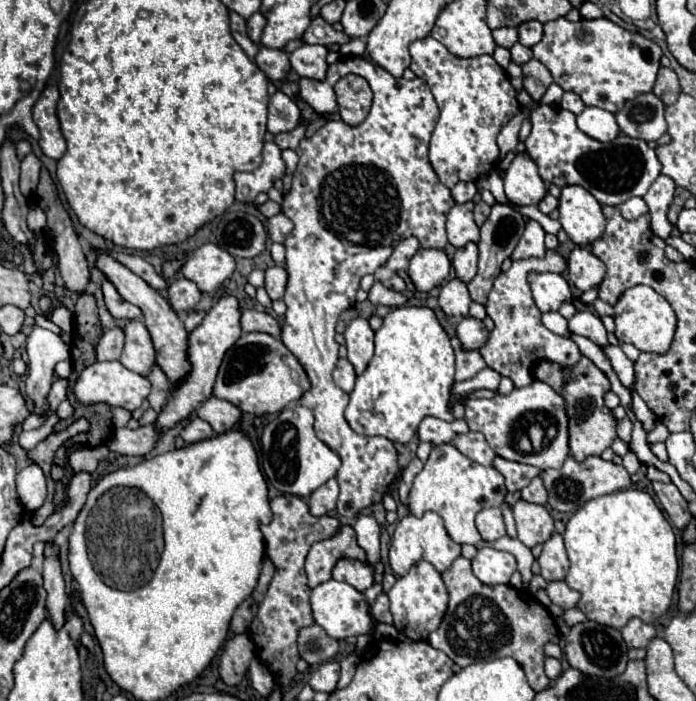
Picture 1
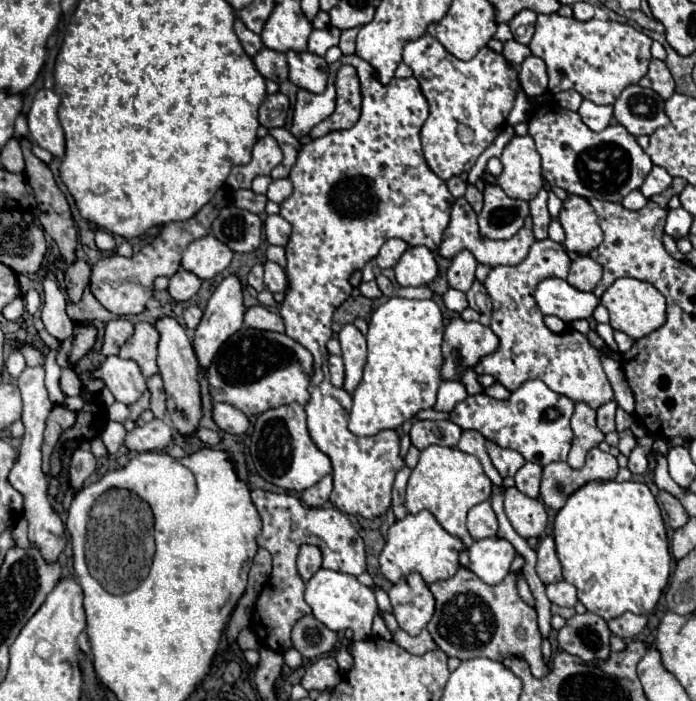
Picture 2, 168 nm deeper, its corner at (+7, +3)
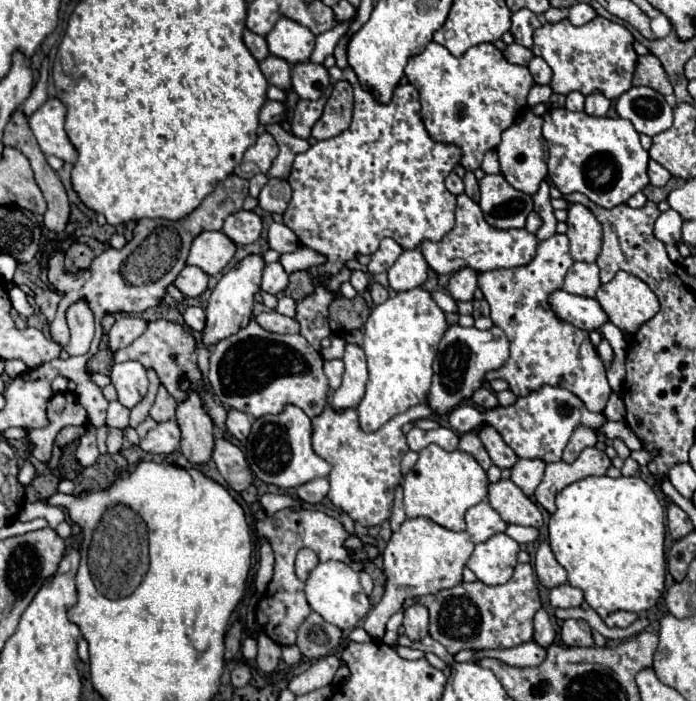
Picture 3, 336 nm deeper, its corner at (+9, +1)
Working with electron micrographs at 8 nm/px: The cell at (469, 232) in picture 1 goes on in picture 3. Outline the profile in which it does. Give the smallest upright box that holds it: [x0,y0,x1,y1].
[420,193,538,275]

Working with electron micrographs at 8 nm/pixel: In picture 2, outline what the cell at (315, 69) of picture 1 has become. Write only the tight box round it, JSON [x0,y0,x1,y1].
[288,51,328,93]

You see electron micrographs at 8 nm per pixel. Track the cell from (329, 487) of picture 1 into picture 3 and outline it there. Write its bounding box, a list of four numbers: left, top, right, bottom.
[298,477,328,505]

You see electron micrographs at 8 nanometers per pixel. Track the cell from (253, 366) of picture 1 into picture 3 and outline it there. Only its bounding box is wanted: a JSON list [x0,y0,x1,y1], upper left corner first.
[208,319,330,419]

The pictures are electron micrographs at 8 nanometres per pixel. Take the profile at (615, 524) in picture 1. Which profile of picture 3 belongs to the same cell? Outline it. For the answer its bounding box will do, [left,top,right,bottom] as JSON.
[548,477,664,619]

